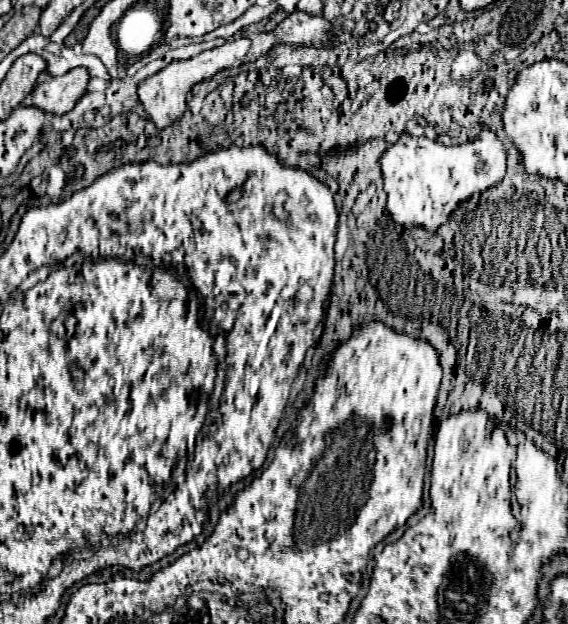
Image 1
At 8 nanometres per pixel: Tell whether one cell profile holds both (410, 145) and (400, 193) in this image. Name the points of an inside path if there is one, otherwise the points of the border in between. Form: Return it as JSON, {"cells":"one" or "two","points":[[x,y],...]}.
{"cells":"one","points":[[406,178]]}

